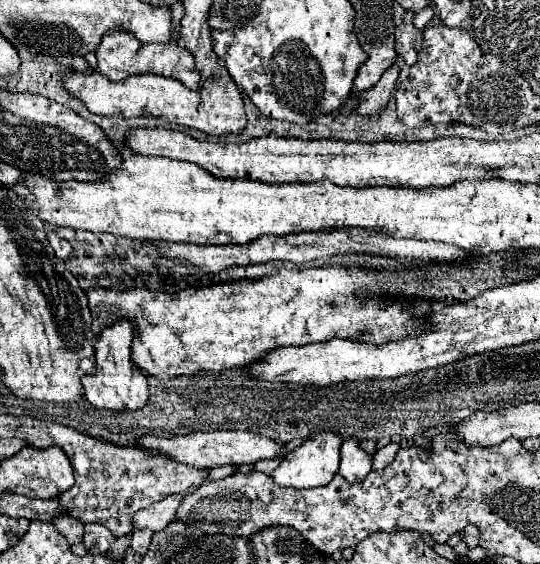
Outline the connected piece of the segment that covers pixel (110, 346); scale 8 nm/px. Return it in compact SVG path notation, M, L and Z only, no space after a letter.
M122 318L120 322L106 326L98 336L94 344L94 360L96 360L96 374L84 376L82 386L88 402L96 408L106 408L106 410L138 410L146 404L148 400L148 384L146 376L136 364L132 362L132 352L130 352L130 342L134 340L132 324L130 320Z

